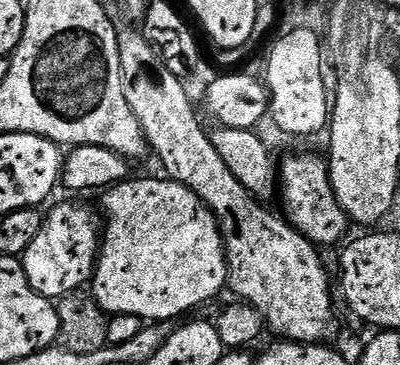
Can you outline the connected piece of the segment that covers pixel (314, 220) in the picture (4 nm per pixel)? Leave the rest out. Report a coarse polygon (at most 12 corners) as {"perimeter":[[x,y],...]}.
{"perimeter":[[324,155],[280,161],[283,216],[318,246],[351,221]]}

